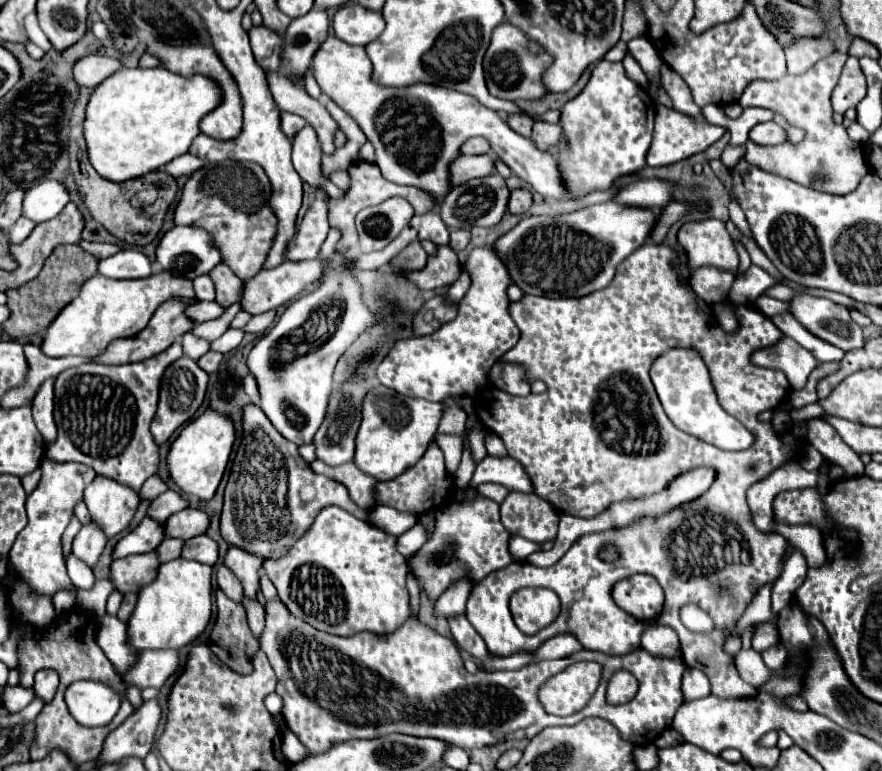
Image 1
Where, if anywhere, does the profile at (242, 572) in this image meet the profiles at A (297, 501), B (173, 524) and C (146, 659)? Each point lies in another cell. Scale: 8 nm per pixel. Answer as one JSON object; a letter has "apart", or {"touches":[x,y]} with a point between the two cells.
{"A":{"touches":[246,552]},"B":"apart","C":"apart"}

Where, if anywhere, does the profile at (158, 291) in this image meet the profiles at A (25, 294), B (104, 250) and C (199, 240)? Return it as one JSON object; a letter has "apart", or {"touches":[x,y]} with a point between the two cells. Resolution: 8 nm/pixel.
{"A":{"touches":[70,301]},"B":"apart","C":{"touches":[175,274]}}

